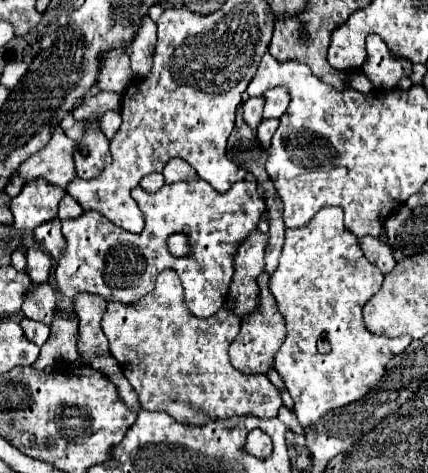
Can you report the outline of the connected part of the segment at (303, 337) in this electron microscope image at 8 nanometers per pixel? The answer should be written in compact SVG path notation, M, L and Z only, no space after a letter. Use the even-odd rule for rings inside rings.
M326 206L310 224L286 230L280 264L268 282L286 322L286 340L276 352L272 368L290 392L302 426L312 426L328 410L368 396L384 376L388 360L412 342L410 336L386 338L366 330L362 308L380 290L384 274L364 258L358 238L346 232L342 218L342 208ZM322 334L328 336L332 346L328 354L316 350Z

